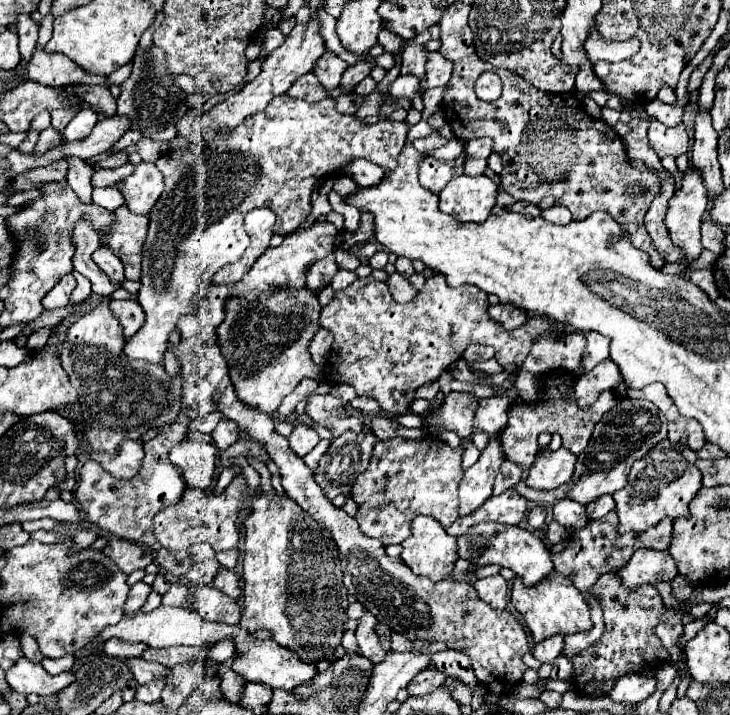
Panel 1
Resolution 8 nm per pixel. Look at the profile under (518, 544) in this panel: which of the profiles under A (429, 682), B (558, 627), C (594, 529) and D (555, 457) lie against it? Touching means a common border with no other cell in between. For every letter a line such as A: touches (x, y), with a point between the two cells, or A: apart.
A: apart
B: touches (536, 582)
C: touches (552, 561)
D: apart

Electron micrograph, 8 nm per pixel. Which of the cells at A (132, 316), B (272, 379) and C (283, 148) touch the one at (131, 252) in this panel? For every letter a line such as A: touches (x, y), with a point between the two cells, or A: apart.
A: apart
B: apart
C: touches (143, 248)

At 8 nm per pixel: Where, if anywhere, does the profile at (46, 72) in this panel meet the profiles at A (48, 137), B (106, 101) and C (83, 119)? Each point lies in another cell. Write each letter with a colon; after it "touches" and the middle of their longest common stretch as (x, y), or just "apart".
A: apart
B: touches (87, 83)
C: apart

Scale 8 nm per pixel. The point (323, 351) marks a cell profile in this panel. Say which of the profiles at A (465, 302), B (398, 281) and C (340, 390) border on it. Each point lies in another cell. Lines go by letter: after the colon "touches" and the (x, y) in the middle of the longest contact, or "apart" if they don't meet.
A: touches (331, 343)
B: apart
C: apart

